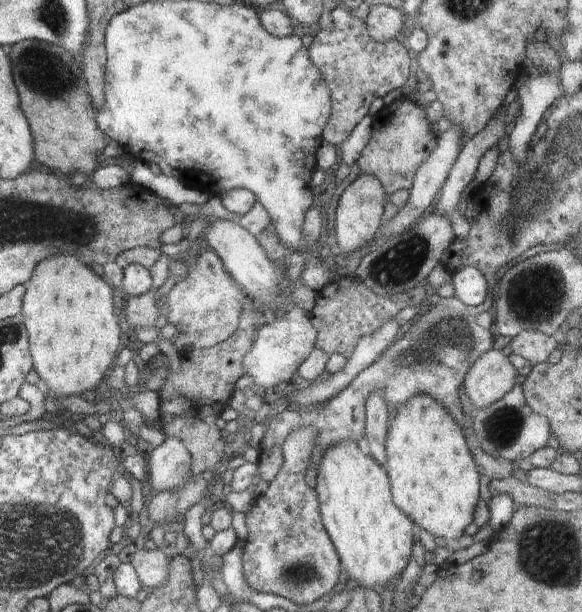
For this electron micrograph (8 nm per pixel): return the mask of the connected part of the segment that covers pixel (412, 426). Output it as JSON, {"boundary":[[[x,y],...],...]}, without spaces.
{"boundary":[[[428,395],[413,396],[405,405],[402,405],[396,414],[391,417],[390,426],[387,434],[387,448],[386,448],[386,462],[384,470],[388,475],[390,481],[390,492],[392,495],[393,503],[419,528],[423,528],[428,534],[434,538],[443,538],[447,542],[463,538],[465,529],[474,520],[474,511],[476,505],[480,502],[480,473],[477,470],[476,462],[472,458],[468,450],[465,438],[459,429],[459,426],[452,420],[452,417],[441,407],[434,399]]]}

